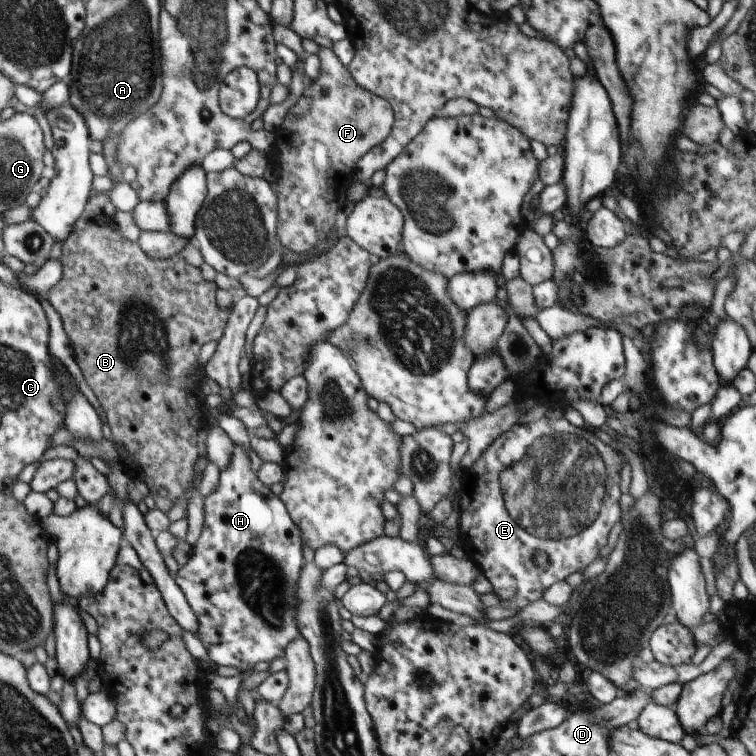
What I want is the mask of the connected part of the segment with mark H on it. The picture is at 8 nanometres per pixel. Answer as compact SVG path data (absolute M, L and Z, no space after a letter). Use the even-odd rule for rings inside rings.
M234 445L230 466L220 471L218 486L204 498L202 534L193 546L190 558L179 567L174 578L198 618L196 636L206 648L208 658L216 666L235 667L242 675L253 671L259 662L285 658L286 645L301 635L296 626L296 588L305 564L298 526L280 497L258 480L248 453L242 446Z

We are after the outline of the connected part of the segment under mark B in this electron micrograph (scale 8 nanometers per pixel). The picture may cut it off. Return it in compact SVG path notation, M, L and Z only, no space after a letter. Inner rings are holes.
M97 216L94 218L95 222L92 222L88 228L78 229L70 235L70 238L62 243L62 255L60 256L60 264L62 264L62 278L60 282L50 290L46 292L46 300L49 300L50 304L61 315L63 328L69 338L70 345L73 347L73 358L76 364L82 371L82 376L85 376L86 384L90 386L92 392L98 398L103 410L107 414L107 422L111 428L111 440L116 444L122 446L132 458L134 462L134 468L138 468L137 471L143 475L144 482L147 484L151 491L151 496L154 499L155 505L162 512L167 513L174 502L178 498L182 498L190 488L194 485L194 466L196 466L196 460L198 460L198 431L204 427L207 418L203 418L200 415L199 409L195 403L195 399L192 394L198 390L198 386L202 385L202 379L204 378L204 366L198 362L198 352L202 350L202 346L210 341L219 341L224 334L224 328L228 324L228 316L232 314L230 310L232 308L218 308L216 304L216 290L217 285L214 282L206 282L202 278L202 272L199 267L187 264L177 251L170 257L164 260L154 260L149 256L146 256L145 252L142 252L139 242L130 242L126 240L122 233L117 228L117 224L107 216ZM80 302L86 304L86 312L88 312L88 306L92 304L92 320L96 320L96 324L100 324L100 330L104 332L92 332L90 340L88 342L80 342L80 324L66 324L66 312L72 314L70 310L64 310L66 306L68 308L76 308L76 316L80 312ZM160 490L166 490L166 496L160 494Z

